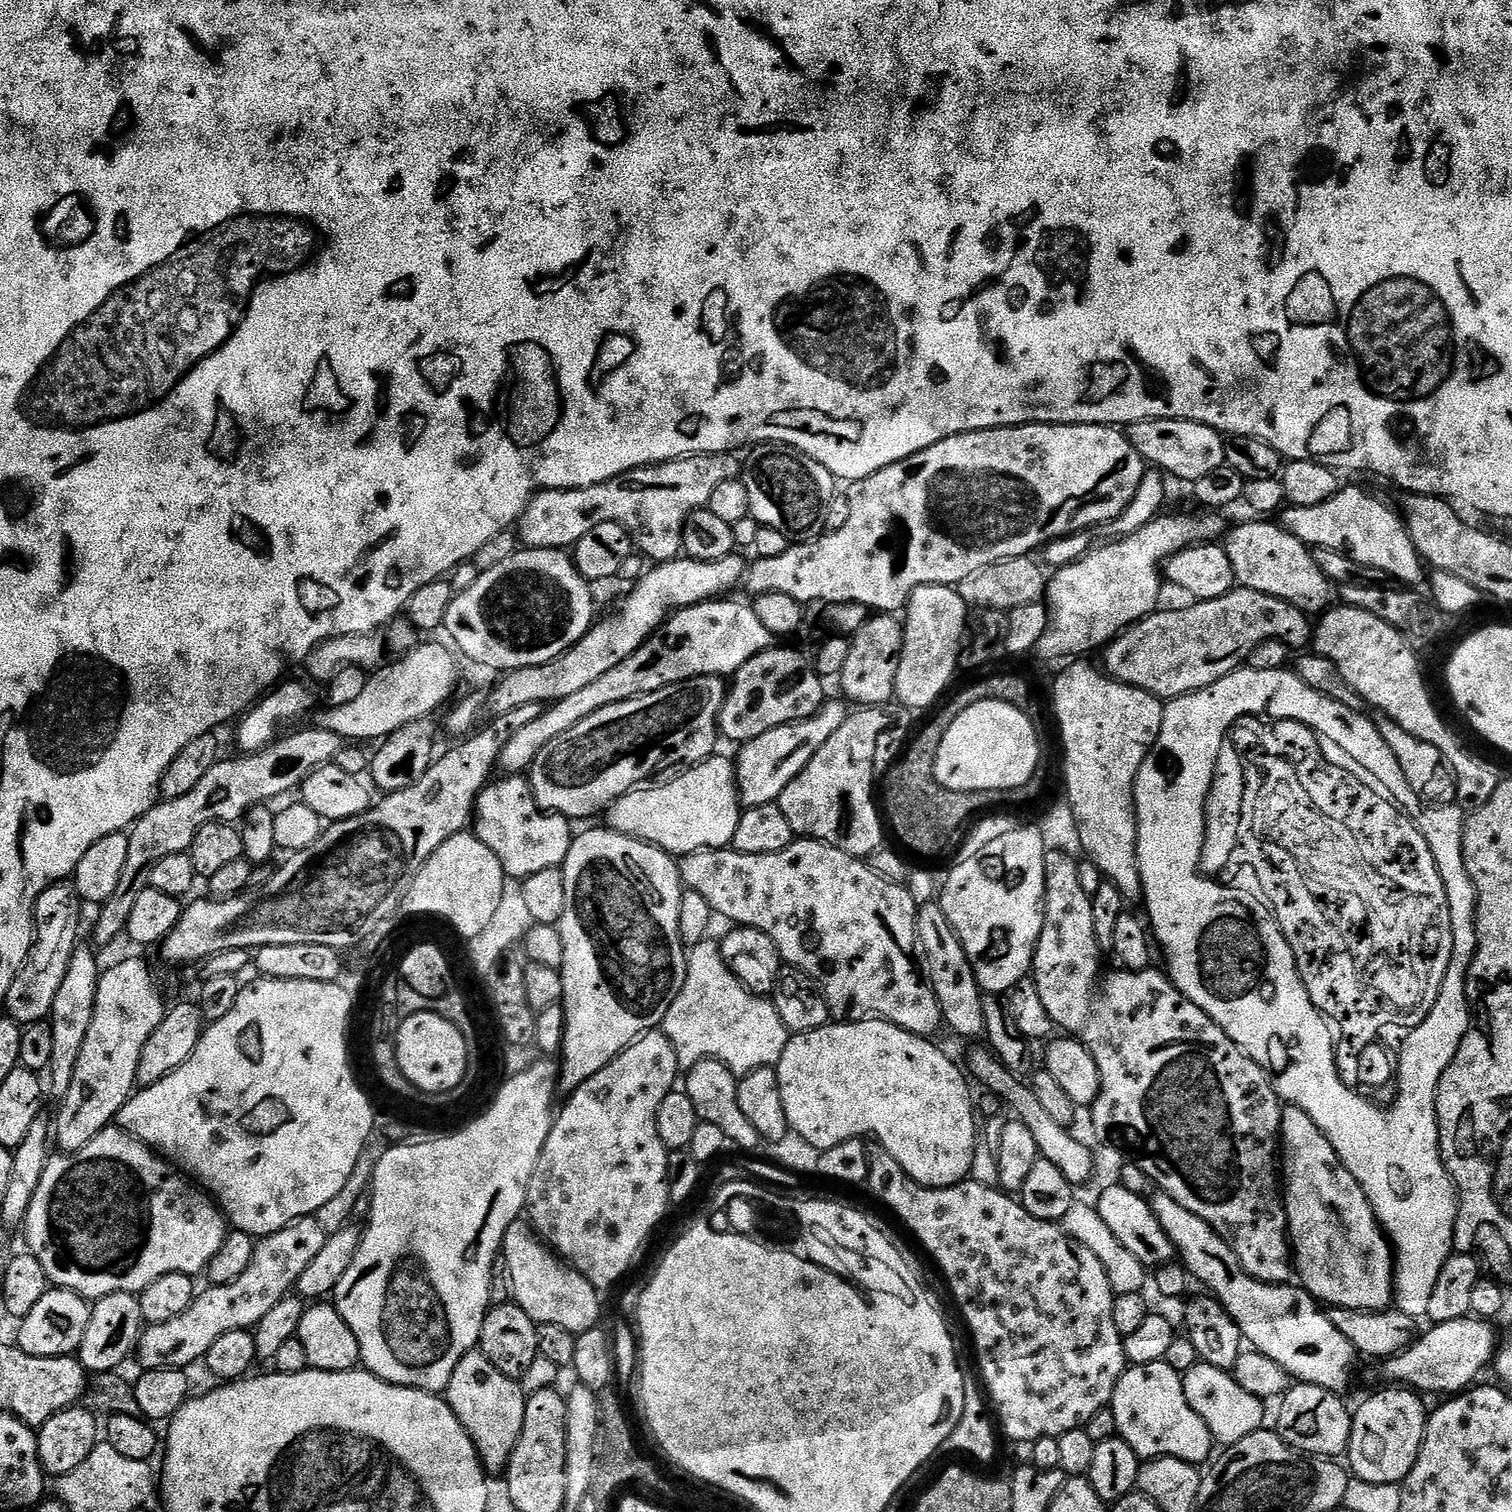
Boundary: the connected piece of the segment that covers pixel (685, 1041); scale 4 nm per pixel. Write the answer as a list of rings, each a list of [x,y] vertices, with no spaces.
[[[709,938],[701,944],[691,945],[688,952],[688,973],[686,982],[674,998],[674,1006],[664,1019],[662,1030],[666,1038],[674,1046],[678,1054],[681,1069],[687,1070],[703,1060],[720,1060],[736,1077],[750,1074],[759,1068],[771,1068],[782,1058],[782,1050],[786,1050],[790,1033],[787,1026],[778,1018],[778,1010],[771,999],[755,996],[726,966],[720,953],[720,945],[715,939]]]

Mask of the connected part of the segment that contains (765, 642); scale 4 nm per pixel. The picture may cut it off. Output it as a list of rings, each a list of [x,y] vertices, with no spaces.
[[[717,598],[704,604],[681,608],[664,621],[664,627],[654,633],[630,658],[626,658],[614,670],[602,674],[595,682],[545,707],[539,718],[529,722],[518,734],[506,742],[500,755],[499,771],[504,774],[524,774],[531,769],[534,758],[550,746],[566,730],[574,730],[582,718],[590,718],[594,710],[602,706],[614,706],[635,696],[645,696],[654,690],[662,690],[671,684],[686,682],[695,676],[730,678],[750,658],[773,647],[774,637],[754,614],[751,603],[739,604],[736,598]]]

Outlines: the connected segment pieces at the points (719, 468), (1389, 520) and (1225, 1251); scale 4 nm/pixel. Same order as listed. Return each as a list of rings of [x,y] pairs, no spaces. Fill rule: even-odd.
[[[709,452],[699,456],[682,456],[679,460],[671,460],[665,464],[650,464],[647,468],[635,468],[626,474],[622,474],[618,478],[610,478],[606,482],[602,482],[598,486],[590,486],[589,488],[575,488],[574,490],[550,490],[544,489],[543,492],[536,493],[532,500],[526,506],[526,510],[520,516],[518,521],[518,540],[525,548],[558,548],[561,550],[571,549],[582,538],[586,538],[586,534],[590,534],[590,530],[594,530],[594,526],[602,526],[602,522],[614,522],[623,526],[632,536],[632,543],[649,561],[663,562],[666,560],[675,560],[681,555],[684,543],[682,542],[682,530],[686,518],[690,518],[692,512],[698,512],[707,509],[710,502],[710,494],[714,494],[717,486],[722,486],[722,482],[730,482],[731,480],[739,480],[742,476],[742,460],[739,455],[730,452]]]
[[[1341,487],[1340,491],[1334,494],[1334,498],[1330,498],[1326,502],[1318,502],[1318,506],[1285,507],[1279,513],[1278,520],[1286,531],[1294,534],[1311,549],[1329,548],[1330,550],[1338,550],[1341,554],[1347,554],[1359,564],[1382,570],[1393,581],[1401,580],[1404,583],[1401,585],[1404,586],[1420,584],[1423,580],[1425,583],[1426,574],[1424,578],[1424,571],[1426,571],[1426,565],[1421,560],[1418,550],[1410,538],[1408,525],[1398,515],[1397,509],[1395,512],[1386,501],[1379,500],[1376,496],[1371,496],[1364,488]]]
[[[1157,1191],[1150,1203],[1162,1230],[1176,1247],[1179,1263],[1187,1269],[1193,1281],[1201,1280],[1207,1291],[1234,1318],[1240,1334],[1255,1351],[1272,1358],[1293,1381],[1322,1386],[1337,1394],[1344,1394],[1352,1380],[1358,1353],[1342,1330],[1330,1322],[1316,1297],[1303,1287],[1287,1284],[1262,1284],[1240,1267],[1234,1250],[1202,1218],[1190,1214],[1186,1206],[1174,1202],[1165,1192]]]

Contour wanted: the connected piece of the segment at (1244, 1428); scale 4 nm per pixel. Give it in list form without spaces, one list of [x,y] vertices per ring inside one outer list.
[[[1198,1362],[1189,1372],[1183,1373],[1184,1401],[1206,1422],[1213,1441],[1217,1445],[1227,1446],[1242,1442],[1250,1434],[1261,1431],[1264,1424],[1265,1401],[1254,1398],[1247,1390],[1242,1390],[1233,1378],[1231,1371]]]

